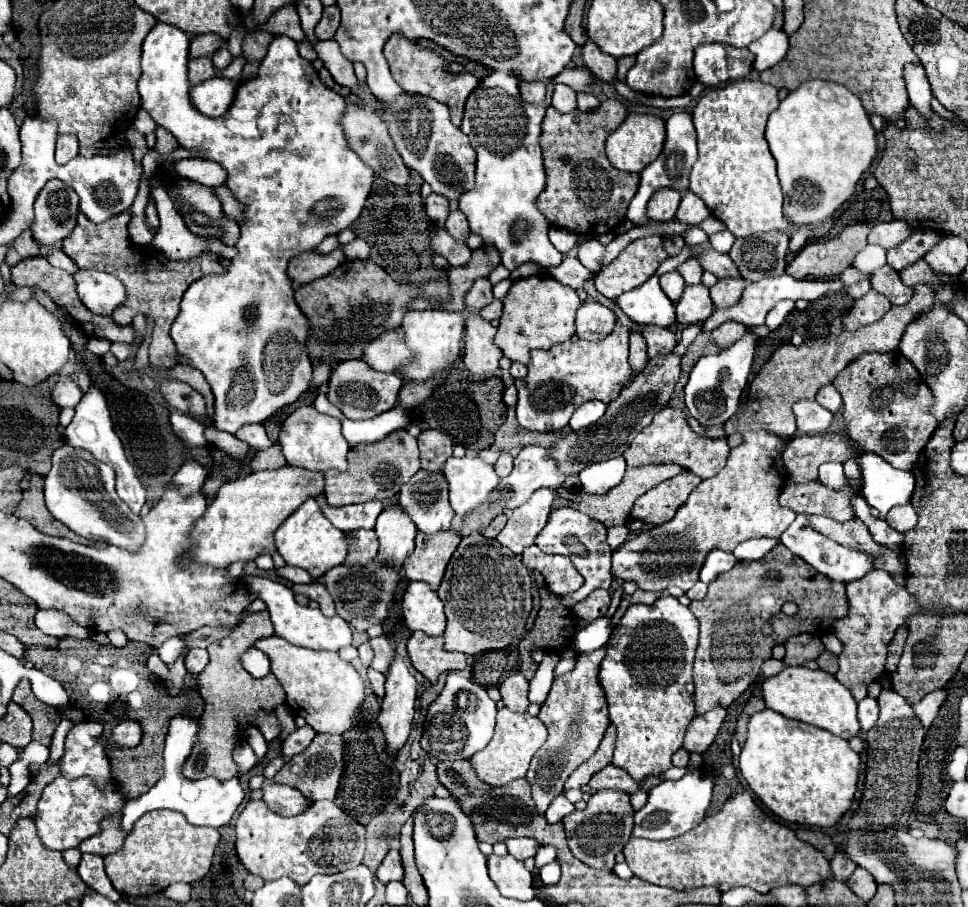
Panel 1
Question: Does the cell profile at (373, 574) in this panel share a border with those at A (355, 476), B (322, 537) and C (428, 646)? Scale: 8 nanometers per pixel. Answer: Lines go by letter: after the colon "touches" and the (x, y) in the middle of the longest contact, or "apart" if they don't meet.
A: apart
B: touches (329, 569)
C: apart

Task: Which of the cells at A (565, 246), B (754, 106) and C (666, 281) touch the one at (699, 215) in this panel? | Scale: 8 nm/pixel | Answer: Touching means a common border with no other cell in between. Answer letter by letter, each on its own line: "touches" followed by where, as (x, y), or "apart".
A: apart
B: touches (701, 200)
C: apart

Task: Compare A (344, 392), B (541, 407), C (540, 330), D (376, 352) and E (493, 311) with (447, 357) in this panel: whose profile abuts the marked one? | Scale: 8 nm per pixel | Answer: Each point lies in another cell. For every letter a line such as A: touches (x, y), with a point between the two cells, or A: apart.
A: touches (400, 377)
B: apart
C: apart
D: touches (407, 346)
E: apart

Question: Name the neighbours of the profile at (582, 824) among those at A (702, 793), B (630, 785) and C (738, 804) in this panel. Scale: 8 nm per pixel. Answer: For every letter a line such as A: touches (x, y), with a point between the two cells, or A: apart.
A: touches (632, 824)
B: touches (612, 789)
C: touches (625, 843)

